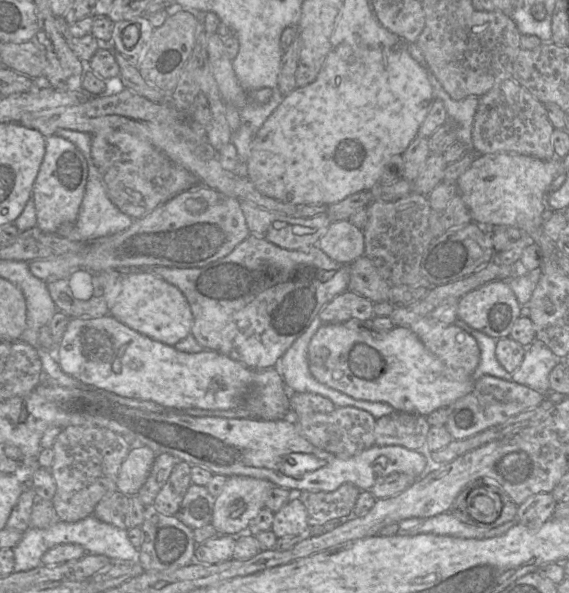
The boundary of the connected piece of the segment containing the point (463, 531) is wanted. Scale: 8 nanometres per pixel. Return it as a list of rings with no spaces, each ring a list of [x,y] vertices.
[[[449,511],[425,519],[419,527],[401,531],[405,535],[435,534],[452,536],[465,539],[488,539],[500,536],[516,525],[518,520],[513,520],[492,529],[484,529],[461,522]]]

